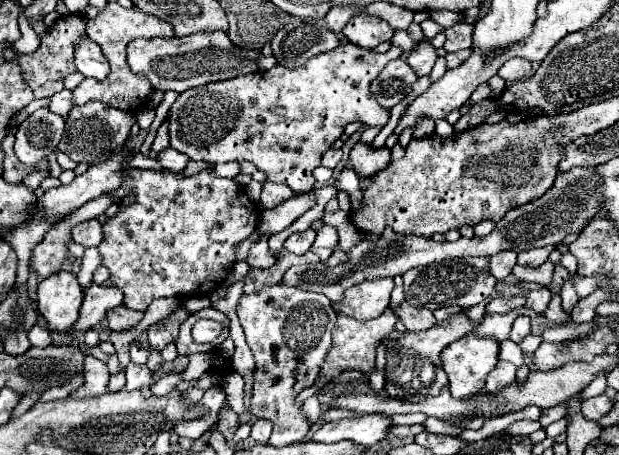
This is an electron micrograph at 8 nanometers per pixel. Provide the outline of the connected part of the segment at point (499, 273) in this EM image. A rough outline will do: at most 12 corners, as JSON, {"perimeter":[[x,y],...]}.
{"perimeter":[[499,252],[489,258],[489,272],[505,280],[517,262],[517,252]]}

